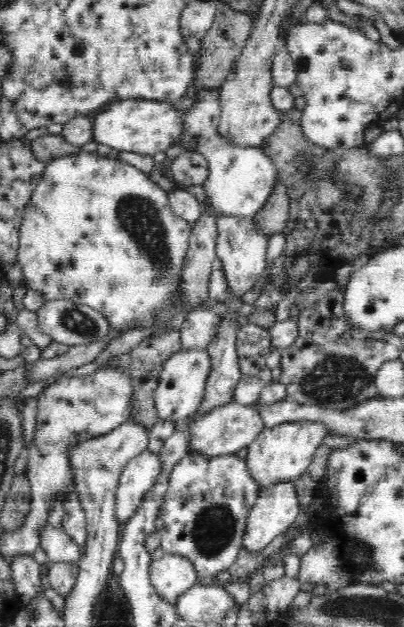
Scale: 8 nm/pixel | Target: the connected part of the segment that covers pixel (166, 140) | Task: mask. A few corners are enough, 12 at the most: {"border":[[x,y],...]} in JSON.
{"border":[[139,98],[92,119],[93,142],[154,155],[181,138],[181,111]]}

